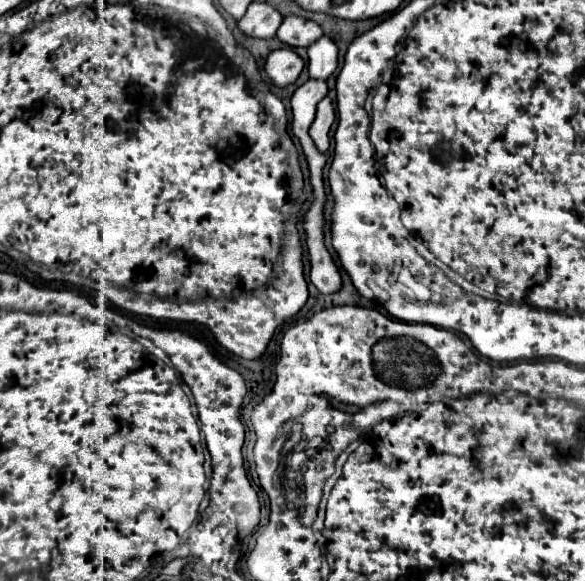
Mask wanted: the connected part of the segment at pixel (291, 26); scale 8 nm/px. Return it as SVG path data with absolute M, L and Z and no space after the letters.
M285 17L277 37L281 43L289 45L289 47L309 47L311 43L315 43L319 37L323 35L321 27L313 21L303 21L299 17Z

